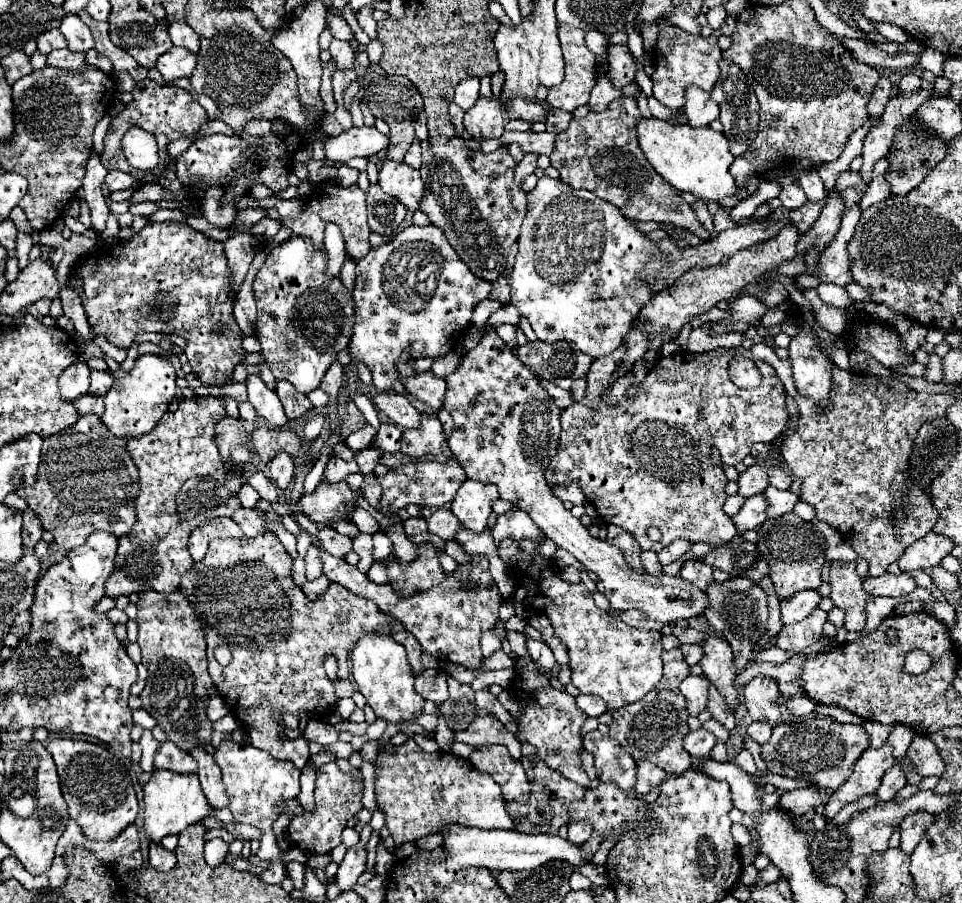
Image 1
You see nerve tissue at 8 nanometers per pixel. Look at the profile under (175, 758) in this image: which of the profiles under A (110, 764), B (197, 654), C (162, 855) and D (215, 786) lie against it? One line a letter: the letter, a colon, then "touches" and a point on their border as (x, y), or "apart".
A: apart
B: touches (178, 747)
C: apart
D: touches (195, 762)

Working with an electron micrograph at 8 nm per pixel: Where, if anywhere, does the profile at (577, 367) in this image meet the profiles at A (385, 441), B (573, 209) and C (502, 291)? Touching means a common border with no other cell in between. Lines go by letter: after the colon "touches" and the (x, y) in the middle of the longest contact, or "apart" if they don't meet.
A: apart
B: touches (570, 341)
C: apart

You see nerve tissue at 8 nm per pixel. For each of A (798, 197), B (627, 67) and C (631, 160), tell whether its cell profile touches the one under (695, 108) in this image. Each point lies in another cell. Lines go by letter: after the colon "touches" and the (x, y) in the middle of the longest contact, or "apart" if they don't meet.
A: apart
B: apart
C: apart

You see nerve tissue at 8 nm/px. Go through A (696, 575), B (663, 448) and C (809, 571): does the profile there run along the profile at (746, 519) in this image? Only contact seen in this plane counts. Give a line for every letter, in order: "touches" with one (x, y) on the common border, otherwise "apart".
A: apart
B: touches (735, 525)
C: touches (760, 524)

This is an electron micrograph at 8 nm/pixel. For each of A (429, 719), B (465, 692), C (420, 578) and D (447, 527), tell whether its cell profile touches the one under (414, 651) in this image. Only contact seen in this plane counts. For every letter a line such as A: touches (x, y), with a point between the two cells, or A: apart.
A: apart
B: apart
C: apart
D: apart

